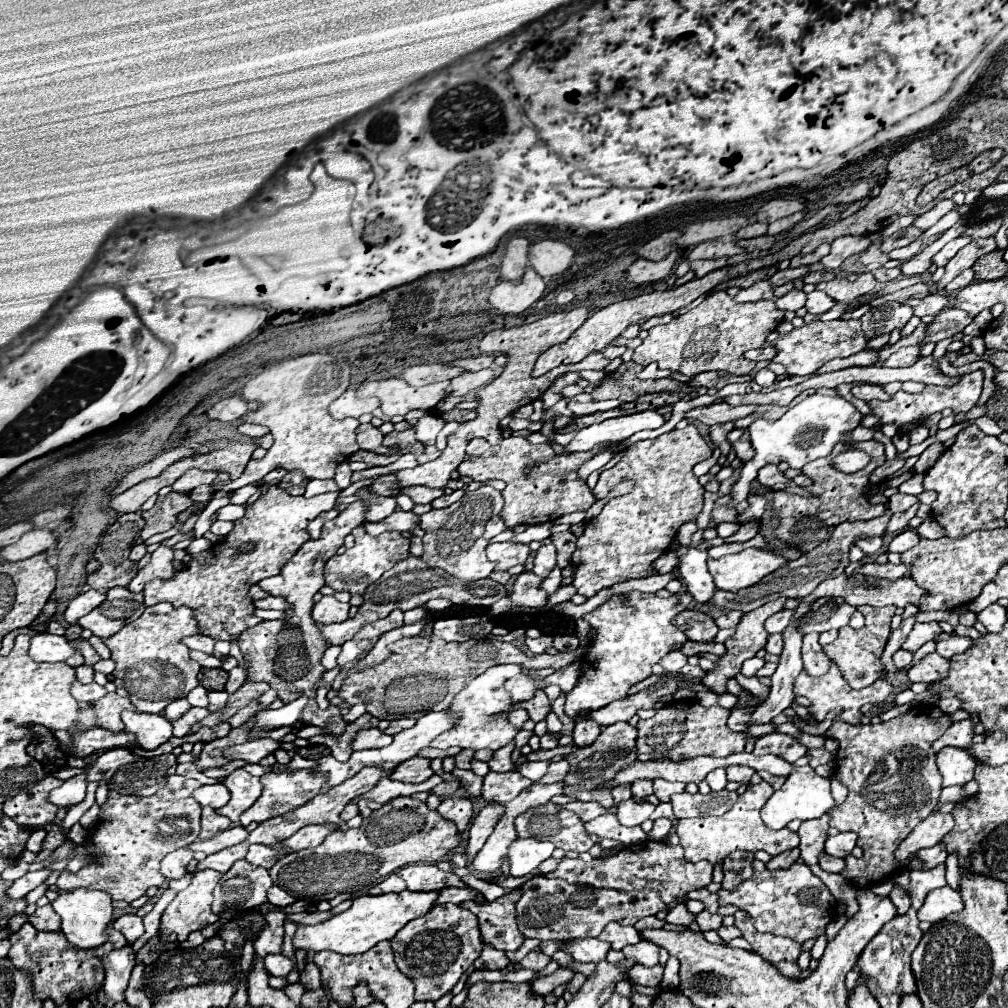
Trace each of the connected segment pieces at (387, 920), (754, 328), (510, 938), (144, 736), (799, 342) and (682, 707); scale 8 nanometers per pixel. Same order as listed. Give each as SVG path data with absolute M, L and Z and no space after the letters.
M402 890L398 894L358 896L352 900L352 906L346 912L332 916L316 926L298 926L296 936L294 936L294 946L302 948L306 952L308 950L314 950L314 952L332 950L338 954L366 952L382 940L392 940L392 936L400 928L404 928L406 922L428 914L438 896L440 896L440 892L410 892L410 890Z
M724 290L712 292L694 310L672 318L668 324L648 330L644 342L634 350L632 360L640 366L656 362L660 370L696 376L708 370L724 370L728 374L750 374L756 362L744 358L744 352L760 348L766 336L784 320L784 310L778 310L772 300L738 304Z
M516 888L494 902L478 904L474 900L466 900L460 906L476 914L484 944L490 944L502 952L508 952L508 950L518 950L524 942L524 936L518 932L516 910L514 910L520 896L522 896L522 890Z
M126 710L122 712L122 722L126 724L126 730L136 736L142 750L156 750L172 736L172 724L156 714L136 714Z
M814 320L810 324L804 324L802 328L794 328L786 336L780 336L774 342L774 346L778 348L774 362L782 364L790 376L792 374L806 376L806 374L812 374L818 368L822 368L832 358L846 358L846 356L852 356L852 354L864 350L866 338L862 336L858 320L832 320L832 322Z
M674 702L660 708L652 718L638 722L638 758L654 760L668 756L670 760L686 760L696 756L724 758L734 752L742 752L746 738L740 732L732 732L726 726L730 710L712 706L704 708L698 702Z

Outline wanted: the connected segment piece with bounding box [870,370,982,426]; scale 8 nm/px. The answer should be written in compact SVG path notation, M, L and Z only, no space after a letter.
M976 370L972 374L966 374L962 376L962 380L958 382L958 386L954 388L938 388L938 386L926 386L926 390L922 394L906 394L906 392L896 392L888 402L878 402L878 400L872 400L870 402L870 408L876 416L882 418L882 424L890 424L890 422L896 422L898 426L900 424L906 424L906 422L922 422L924 418L928 418L930 414L934 412L942 412L944 408L952 408L954 414L960 414L960 412L968 412L972 406L976 406L978 398L980 398L980 392L982 392L982 372Z

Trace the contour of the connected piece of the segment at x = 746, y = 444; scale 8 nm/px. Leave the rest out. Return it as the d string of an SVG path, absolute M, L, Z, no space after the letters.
M744 432L742 438L732 444L732 448L736 450L736 454L738 454L738 458L740 458L742 462L748 462L748 460L754 456L754 448L752 448L752 444L750 444L748 432Z

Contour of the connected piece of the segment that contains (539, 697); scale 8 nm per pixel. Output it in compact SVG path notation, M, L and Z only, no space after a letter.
M540 690L534 698L522 702L522 704L516 704L516 706L526 708L528 714L530 714L530 720L534 720L534 722L540 722L540 720L544 720L550 714L550 700L544 694L544 690Z

